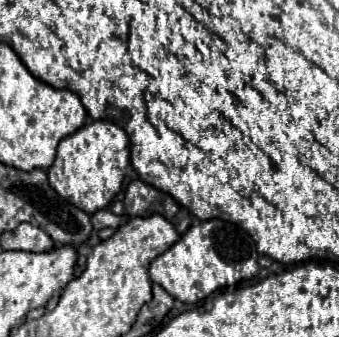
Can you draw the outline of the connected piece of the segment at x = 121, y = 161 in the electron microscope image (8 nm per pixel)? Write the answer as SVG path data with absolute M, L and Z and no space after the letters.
M98 120L82 126L80 130L66 136L58 144L56 160L48 168L48 180L50 180L50 186L58 192L58 196L78 206L80 210L94 214L106 208L120 192L128 164L130 164L128 134L112 122Z

